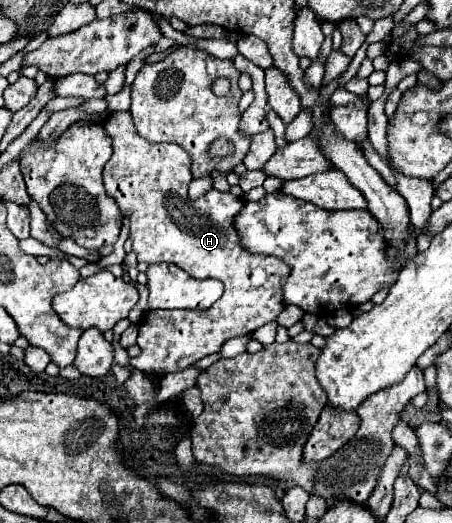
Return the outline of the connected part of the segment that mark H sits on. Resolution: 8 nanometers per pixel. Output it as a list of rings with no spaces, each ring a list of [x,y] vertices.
[[[115,111],[103,123],[105,133],[113,141],[113,157],[107,163],[103,173],[105,191],[113,197],[125,217],[129,217],[129,239],[133,241],[133,251],[137,253],[137,261],[143,263],[175,263],[191,277],[215,277],[225,285],[223,295],[215,305],[205,311],[199,309],[151,309],[139,323],[137,345],[141,347],[141,355],[131,359],[131,365],[139,371],[147,371],[153,375],[177,373],[195,361],[203,359],[209,353],[217,353],[227,339],[247,335],[249,331],[259,329],[261,325],[275,321],[283,311],[281,287],[287,281],[291,269],[275,257],[267,255],[251,255],[239,243],[237,231],[233,227],[233,215],[237,215],[243,207],[243,201],[231,193],[221,193],[211,189],[203,197],[191,201],[187,197],[187,185],[191,183],[191,155],[183,151],[183,147],[173,143],[147,143],[135,131],[131,123],[131,113]]]

